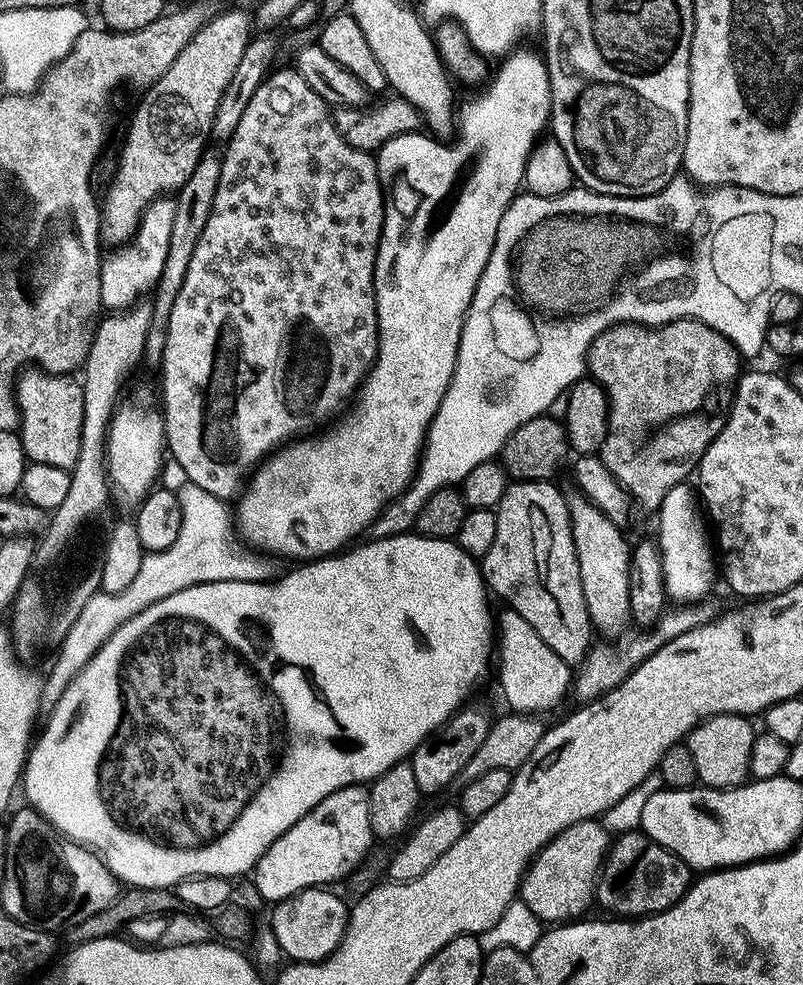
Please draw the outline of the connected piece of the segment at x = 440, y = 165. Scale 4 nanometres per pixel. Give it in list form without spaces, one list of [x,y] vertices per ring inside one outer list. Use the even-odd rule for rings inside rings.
[[[518,51],[499,61],[500,69],[483,85],[484,92],[469,104],[459,105],[458,127],[451,142],[417,130],[390,138],[375,153],[376,173],[384,189],[384,229],[374,266],[376,331],[380,333],[376,361],[364,377],[352,409],[319,434],[277,447],[251,473],[234,504],[234,528],[249,549],[296,560],[292,562],[311,562],[339,553],[363,528],[371,529],[380,513],[412,483],[428,427],[452,381],[464,319],[490,250],[494,250],[502,214],[521,191],[528,157],[552,115],[552,91],[543,55]]]

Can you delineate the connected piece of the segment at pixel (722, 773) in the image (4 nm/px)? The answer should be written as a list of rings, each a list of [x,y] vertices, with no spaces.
[[[722,713],[720,716],[711,716],[710,719],[697,724],[686,737],[690,754],[694,754],[697,781],[705,788],[739,788],[749,779],[751,766],[751,748],[757,738],[757,729],[752,729],[753,721],[747,716],[735,716]]]

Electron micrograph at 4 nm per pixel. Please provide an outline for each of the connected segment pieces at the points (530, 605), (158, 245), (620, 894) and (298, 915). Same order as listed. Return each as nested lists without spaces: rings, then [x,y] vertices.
[[[529,480],[509,483],[503,498],[495,509],[497,533],[494,543],[481,557],[481,575],[485,585],[509,604],[526,622],[533,626],[535,633],[566,664],[578,668],[584,662],[592,647],[594,629],[586,610],[585,594],[582,590],[581,568],[578,566],[577,551],[574,550],[572,520],[569,518],[568,501],[553,481]]]
[[[157,198],[143,212],[140,224],[132,239],[119,245],[105,261],[101,261],[98,270],[98,295],[101,307],[114,312],[137,303],[155,289],[160,280],[170,246],[170,230],[174,226],[175,199]]]
[[[624,830],[611,841],[596,881],[594,900],[608,911],[605,913],[620,918],[651,916],[653,912],[661,912],[677,904],[688,892],[693,879],[693,869],[682,862],[682,858],[658,846],[658,842],[654,842],[645,832]]]
[[[324,886],[303,888],[298,894],[279,901],[272,912],[270,927],[277,939],[281,953],[289,961],[309,964],[315,960],[325,960],[342,942],[348,925],[349,905]]]

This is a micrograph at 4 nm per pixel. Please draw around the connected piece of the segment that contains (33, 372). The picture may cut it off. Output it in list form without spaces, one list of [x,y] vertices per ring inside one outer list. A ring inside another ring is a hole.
[[[28,366],[15,379],[15,398],[19,412],[18,435],[24,455],[33,464],[73,469],[78,462],[83,428],[83,386],[71,375],[55,376],[41,368]]]

